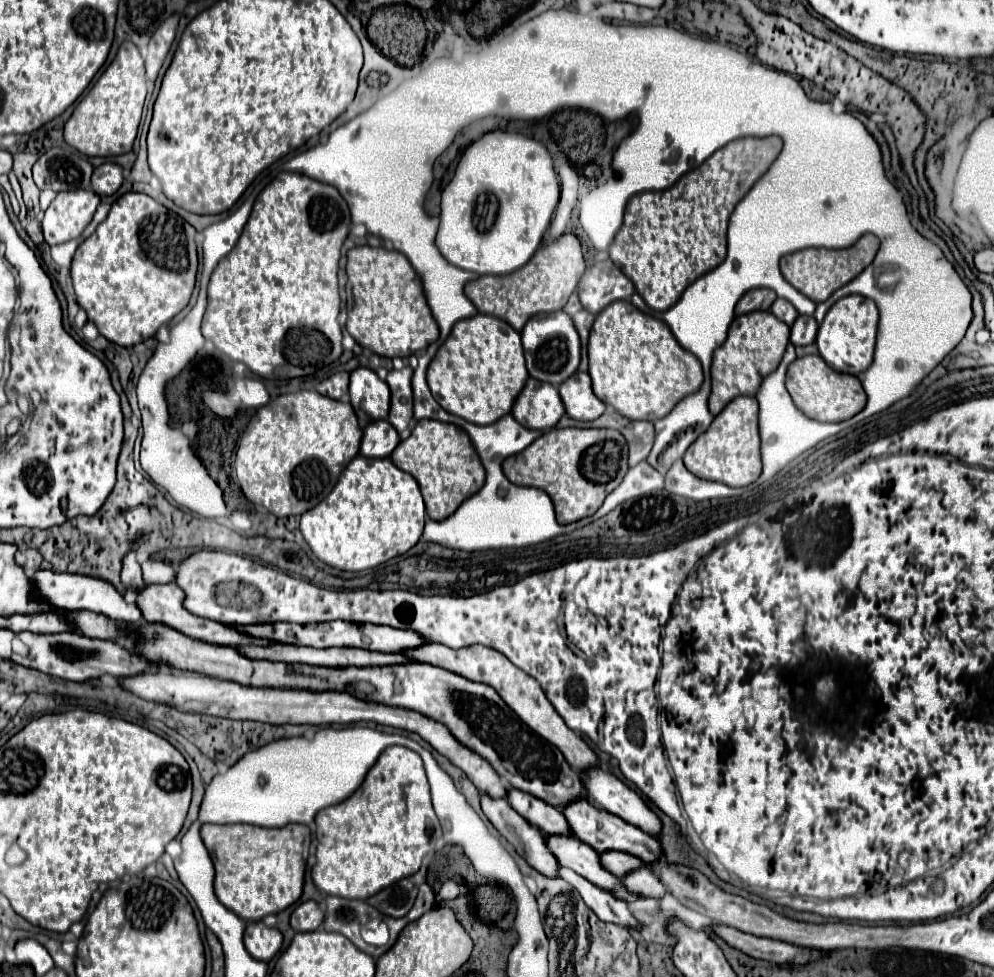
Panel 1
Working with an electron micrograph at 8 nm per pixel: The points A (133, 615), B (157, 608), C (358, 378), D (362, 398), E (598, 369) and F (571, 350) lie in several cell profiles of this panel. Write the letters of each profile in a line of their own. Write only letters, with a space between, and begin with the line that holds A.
A
B
C D
E
F

